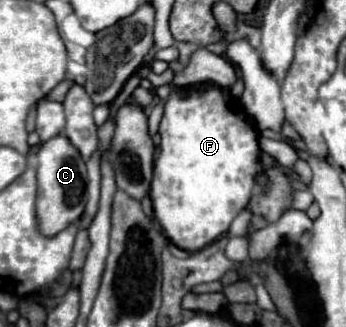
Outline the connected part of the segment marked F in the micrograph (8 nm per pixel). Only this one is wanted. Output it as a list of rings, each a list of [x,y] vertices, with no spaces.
[[[206,83],[188,87],[184,91],[184,97],[174,91],[164,99],[164,117],[160,121],[158,147],[160,153],[154,163],[154,179],[150,189],[154,217],[162,225],[170,243],[190,253],[200,251],[202,247],[220,239],[228,231],[232,219],[242,209],[246,209],[250,201],[256,175],[262,171],[258,133],[228,87]]]

